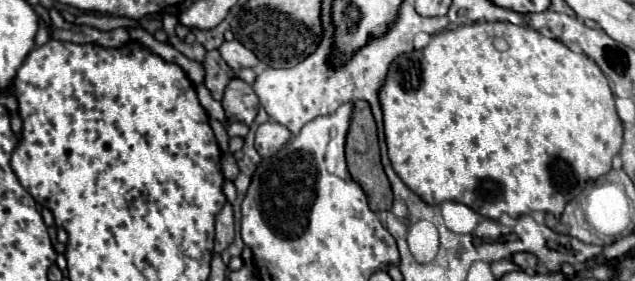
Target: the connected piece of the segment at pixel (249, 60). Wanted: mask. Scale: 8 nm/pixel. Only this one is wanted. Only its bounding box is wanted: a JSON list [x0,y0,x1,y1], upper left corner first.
[219,41,259,71]

